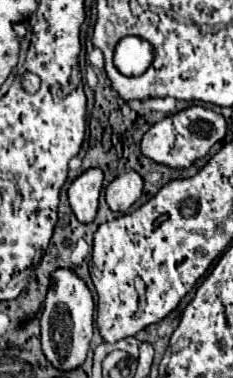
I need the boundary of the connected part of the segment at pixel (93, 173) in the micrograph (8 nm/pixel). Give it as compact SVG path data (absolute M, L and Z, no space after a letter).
M88 168L68 188L72 212L80 222L92 222L98 210L98 196L102 190L104 174L100 168Z

